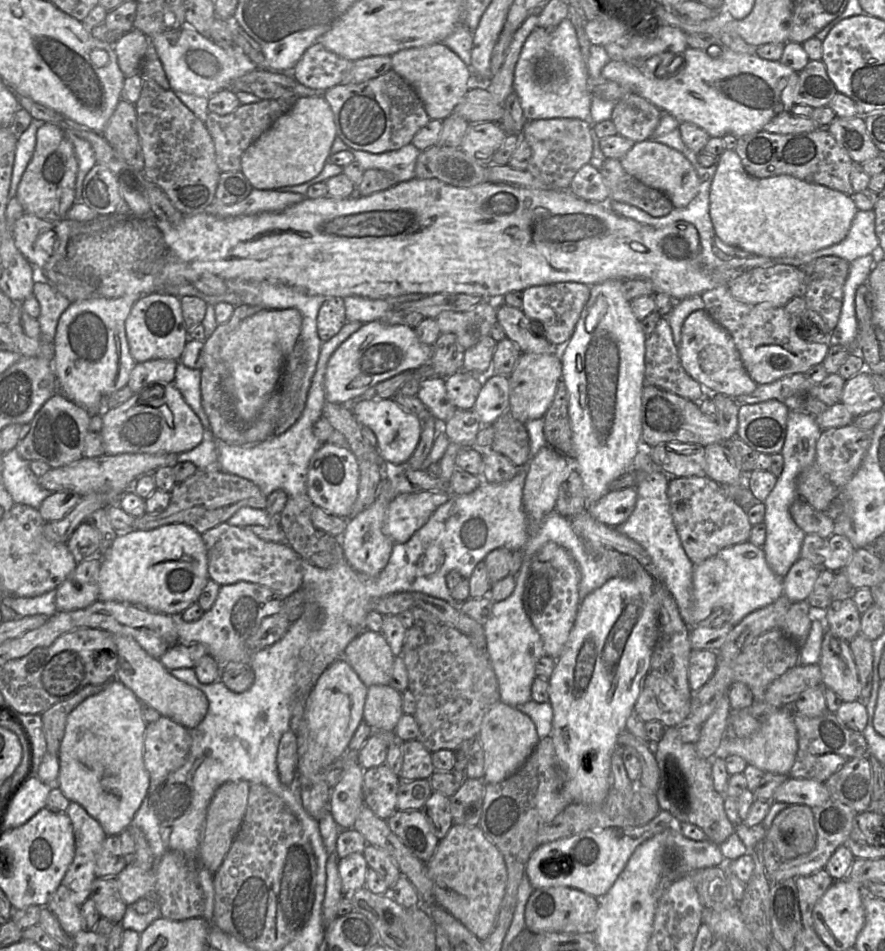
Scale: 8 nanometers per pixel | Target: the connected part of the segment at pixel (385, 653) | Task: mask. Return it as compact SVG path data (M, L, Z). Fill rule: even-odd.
M363 631L347 645L343 657L367 688L389 685L395 657L382 633Z

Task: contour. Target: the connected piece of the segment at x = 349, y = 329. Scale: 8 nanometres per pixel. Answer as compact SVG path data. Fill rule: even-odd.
M347 321L335 336L322 343L304 410L299 419L287 431L278 436L271 436L260 443L247 446L234 446L216 440L218 464L221 471L252 482L266 497L275 490L283 490L288 497L306 493L306 475L310 459L323 444L315 437L313 425L322 418L322 410L326 402L324 378L327 363L333 352L362 325L363 323L358 321Z

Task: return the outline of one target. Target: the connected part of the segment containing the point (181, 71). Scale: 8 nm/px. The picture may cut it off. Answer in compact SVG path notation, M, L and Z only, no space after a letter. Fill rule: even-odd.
M189 23L175 30L148 37L162 64L170 89L211 98L217 92L230 89L237 78L258 69L241 47L223 48L201 35Z

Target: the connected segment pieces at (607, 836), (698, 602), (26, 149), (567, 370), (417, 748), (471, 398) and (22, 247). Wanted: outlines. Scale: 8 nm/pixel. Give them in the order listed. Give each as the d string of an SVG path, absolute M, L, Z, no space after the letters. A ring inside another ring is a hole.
M661 810L649 823L640 827L610 827L559 839L535 849L526 864L525 875L535 890L549 887L569 887L593 897L602 898L623 871L635 849L667 829L681 831L681 824L669 812ZM560 857L565 859L560 868L550 871L548 868L550 863L553 860L559 860Z
M750 541L726 547L694 565L692 584L693 623L712 628L725 623L736 626L748 614L774 603L783 595L783 579L770 569L763 549Z
M33 119L29 127L17 139L8 200L16 196L19 182L35 149L37 129L44 123L48 122Z
M607 280L591 286L590 297L585 304L575 330L569 341L560 348L560 359L562 365L562 381L567 387L569 394L568 416L571 423L572 438L575 448L575 458L571 459L574 468L579 472L582 479L584 494L587 504L593 504L609 492L609 485L615 479L628 472L633 465L637 454L643 449L641 404L645 385L645 349L647 336L642 330L641 321L634 316L630 302L624 297L622 286L624 281Z
M417 739L402 742L402 768L399 777L403 781L424 780L431 777L435 769L432 753Z
M464 369L445 379L447 394L453 405L459 410L473 410L482 388L484 376Z
M23 214L14 224L12 236L15 246L30 262L37 237L53 228L56 222L42 220L34 215Z

